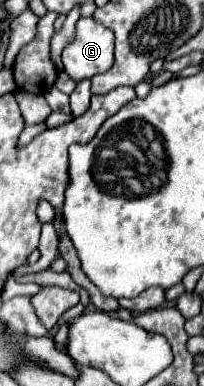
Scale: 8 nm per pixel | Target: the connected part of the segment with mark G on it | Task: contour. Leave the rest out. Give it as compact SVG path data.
M79 18L75 38L63 48L65 72L75 80L91 78L113 62L113 32L93 18Z

